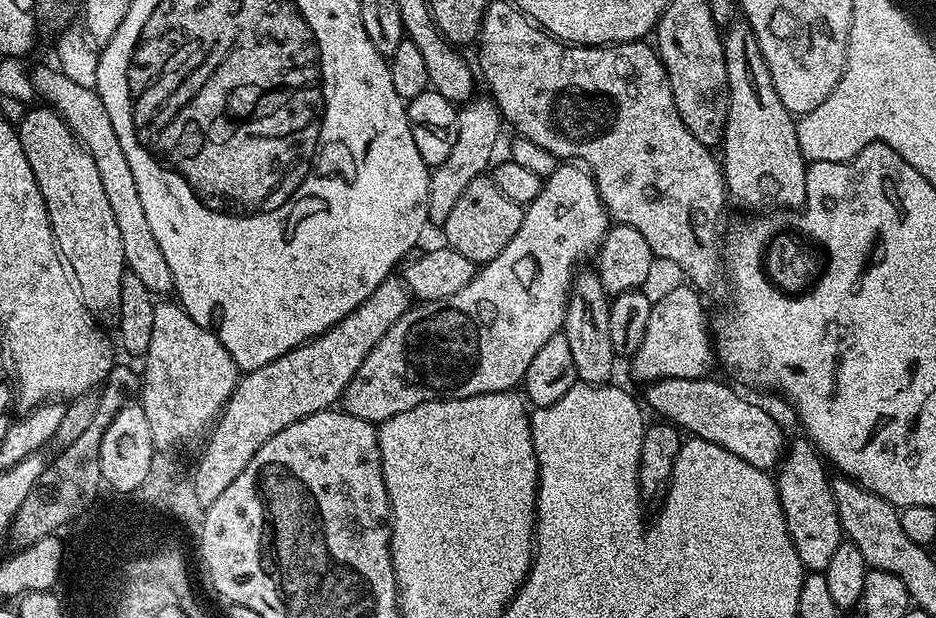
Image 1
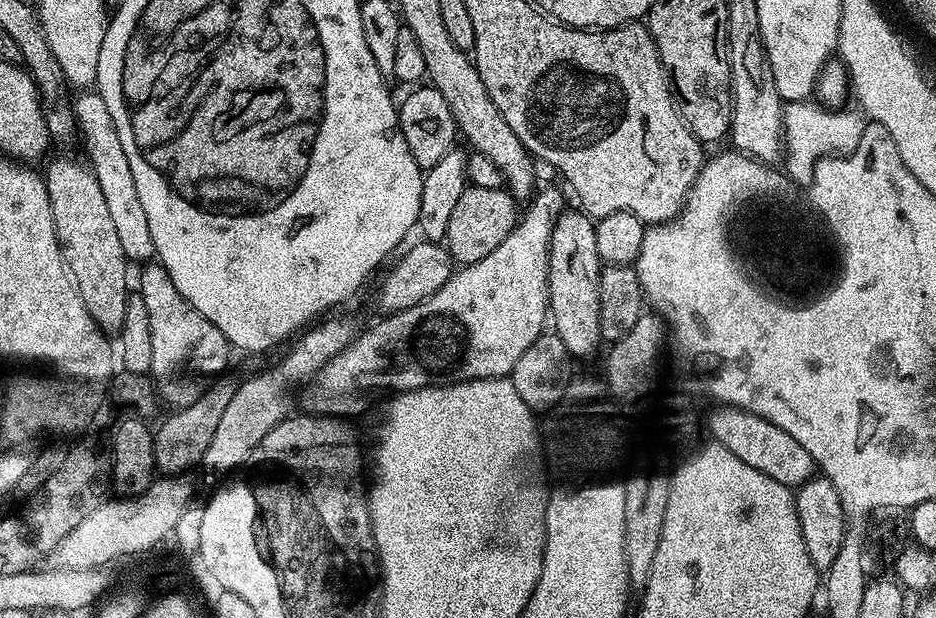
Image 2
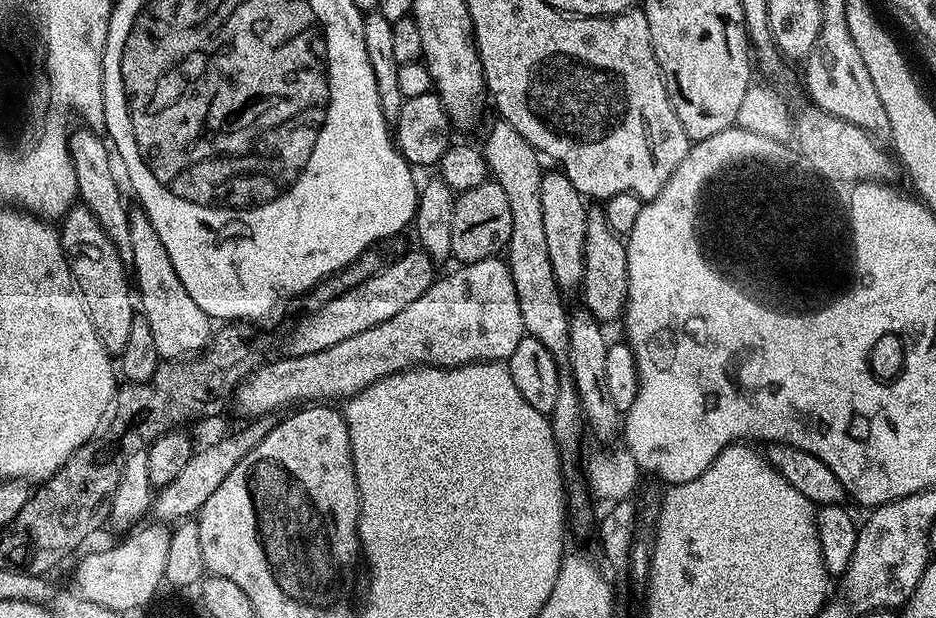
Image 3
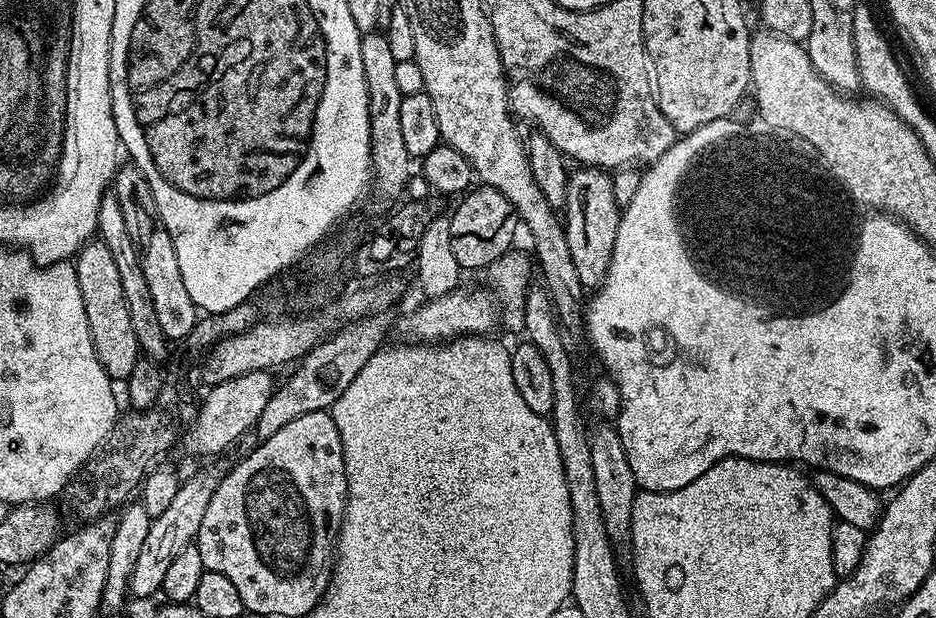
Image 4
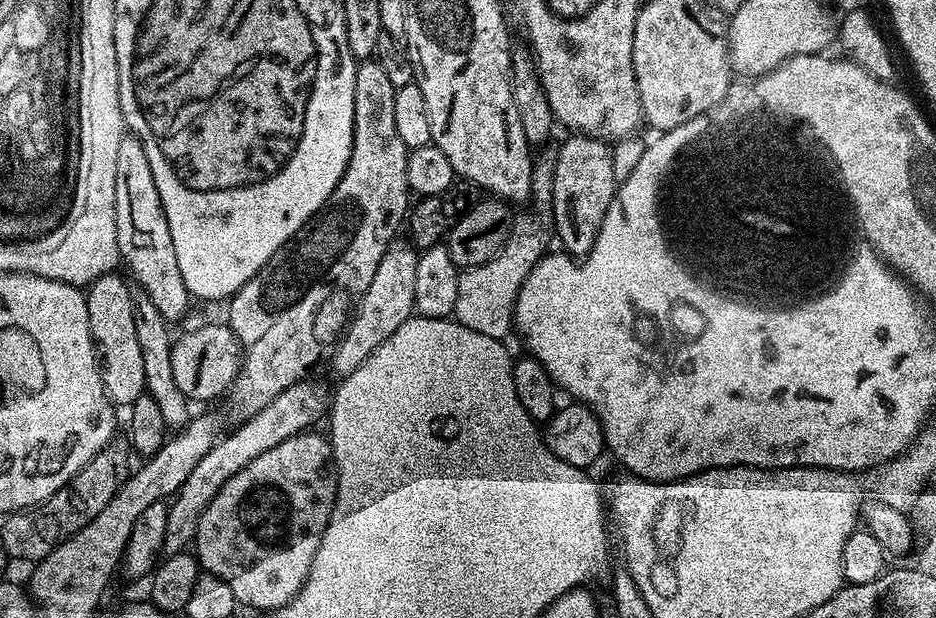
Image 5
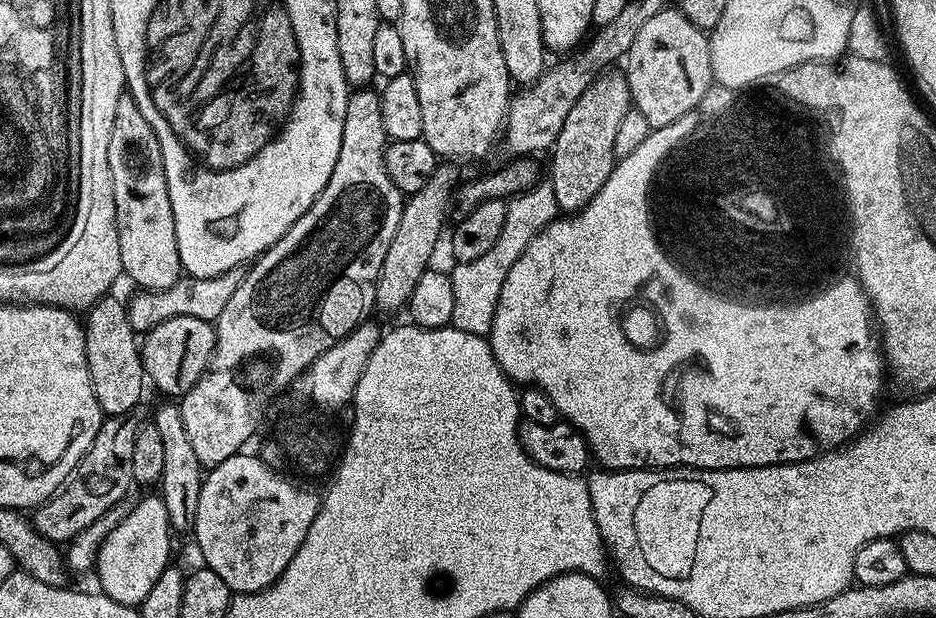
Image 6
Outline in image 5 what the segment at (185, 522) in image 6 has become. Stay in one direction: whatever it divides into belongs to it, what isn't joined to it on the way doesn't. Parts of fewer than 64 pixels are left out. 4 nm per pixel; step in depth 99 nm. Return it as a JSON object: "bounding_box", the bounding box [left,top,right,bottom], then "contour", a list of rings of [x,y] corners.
{"bounding_box":[132,286,190,430],"contour":[[[138,286],[132,288],[132,305],[134,306],[134,331],[138,334],[138,346],[142,350],[142,367],[146,370],[146,382],[144,387],[147,395],[158,402],[158,410],[162,413],[162,418],[167,422],[169,429],[181,430],[187,426],[190,419],[190,401],[187,396],[178,390],[174,383],[174,370],[170,362],[170,354],[174,343],[174,336],[168,333],[169,321],[162,318],[158,306],[150,302],[146,290]]]}

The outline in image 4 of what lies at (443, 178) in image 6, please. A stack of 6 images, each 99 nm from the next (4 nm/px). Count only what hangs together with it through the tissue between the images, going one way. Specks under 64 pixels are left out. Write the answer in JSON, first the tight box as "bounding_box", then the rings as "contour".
{"bounding_box":[254,314,388,441],"contour":[[[373,314],[345,324],[324,343],[306,353],[304,359],[291,369],[292,377],[281,388],[279,385],[266,402],[266,410],[262,410],[254,429],[255,439],[262,441],[278,434],[286,422],[302,418],[302,414],[329,411],[332,404],[342,398],[342,390],[346,390],[346,386],[358,378],[358,370],[362,370],[362,366],[366,366],[366,362],[370,362],[370,358],[374,358],[374,354],[385,347],[384,335],[388,332],[386,317],[384,314]]]}

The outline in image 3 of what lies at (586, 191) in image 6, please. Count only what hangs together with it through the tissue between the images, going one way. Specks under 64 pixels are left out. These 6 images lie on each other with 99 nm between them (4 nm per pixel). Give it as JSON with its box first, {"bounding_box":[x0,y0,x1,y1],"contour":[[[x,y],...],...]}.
{"bounding_box":[583,210,628,326],"contour":[[[592,210],[588,213],[588,225],[586,226],[586,246],[584,247],[584,292],[583,307],[594,314],[594,318],[601,325],[609,326],[621,319],[624,315],[624,307],[628,301],[628,246],[616,233],[610,230],[610,226],[603,211]]]}

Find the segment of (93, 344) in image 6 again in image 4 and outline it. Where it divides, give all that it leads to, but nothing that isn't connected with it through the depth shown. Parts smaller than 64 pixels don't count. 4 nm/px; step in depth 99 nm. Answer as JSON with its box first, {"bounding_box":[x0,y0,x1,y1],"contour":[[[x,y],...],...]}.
{"bounding_box":[74,238,142,381],"contour":[[[99,238],[84,245],[74,257],[78,274],[78,290],[82,290],[82,306],[86,306],[86,318],[90,326],[90,338],[98,354],[98,362],[113,381],[127,381],[134,362],[142,358],[138,338],[134,338],[134,326],[130,322],[130,310],[126,310],[126,297],[122,294],[122,281],[114,254],[106,250]]]}

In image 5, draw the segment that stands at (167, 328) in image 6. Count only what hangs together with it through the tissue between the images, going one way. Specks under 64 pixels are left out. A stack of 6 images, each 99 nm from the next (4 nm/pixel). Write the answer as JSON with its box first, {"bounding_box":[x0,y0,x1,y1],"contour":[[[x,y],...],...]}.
{"bounding_box":[170,323,242,401],"contour":[[[227,323],[204,324],[184,337],[177,339],[172,346],[170,362],[174,370],[174,383],[189,401],[212,400],[231,389],[236,375],[240,373],[242,349]]]}

